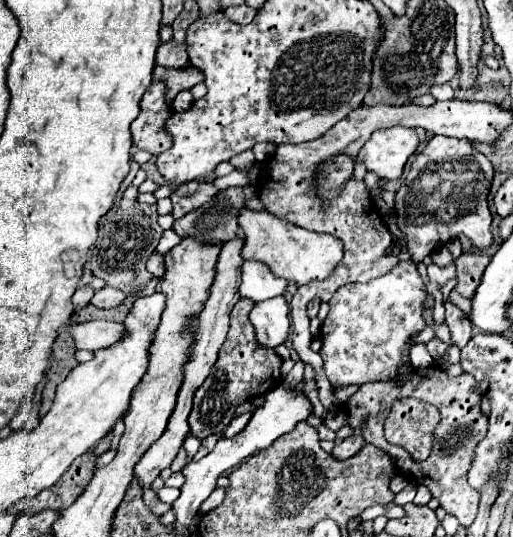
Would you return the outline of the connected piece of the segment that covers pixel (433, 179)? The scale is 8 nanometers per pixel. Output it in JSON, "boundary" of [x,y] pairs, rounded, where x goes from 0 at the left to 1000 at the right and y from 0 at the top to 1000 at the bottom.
{"boundary":[[[848,251],[832,266],[801,304],[801,322],[770,363],[774,419],[809,490],[840,475],[840,467],[852,464],[852,453],[864,456],[895,438],[910,438],[934,464],[957,456],[957,393],[949,385],[957,333],[961,307],[942,285],[922,277],[918,263]]]}

